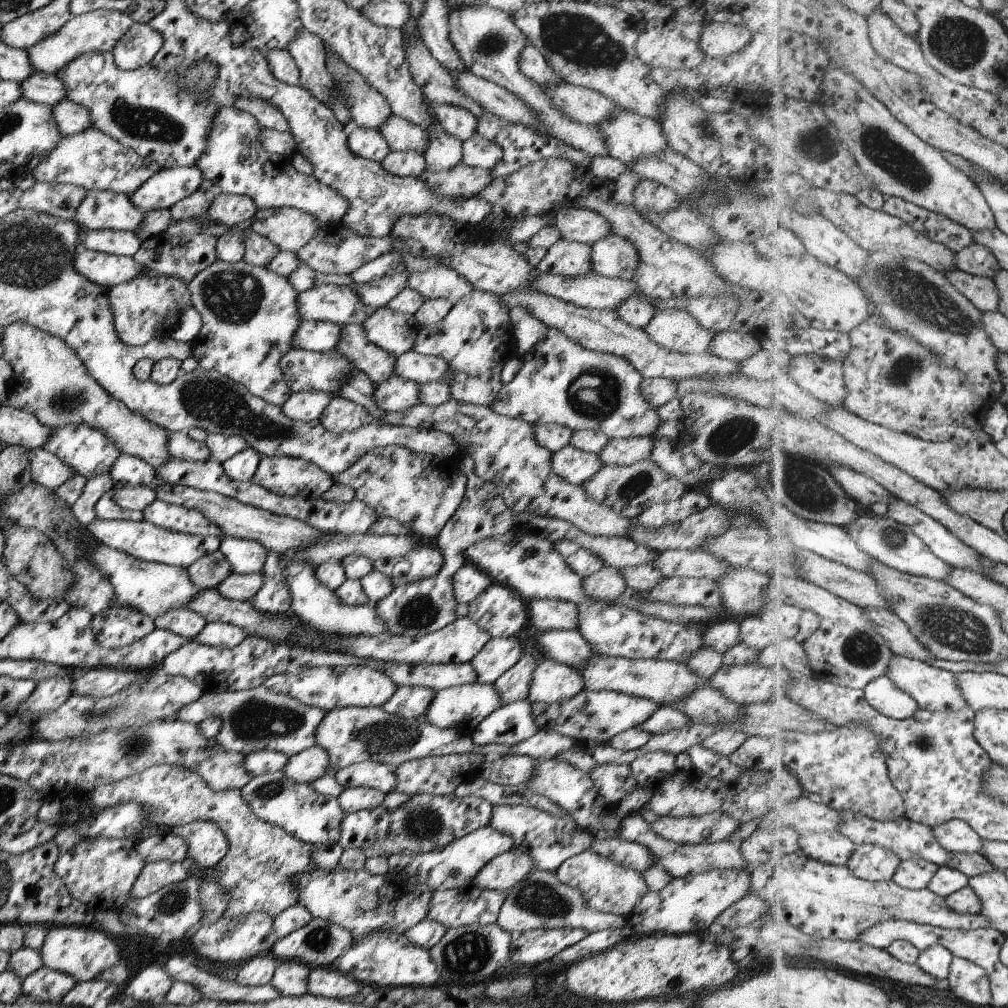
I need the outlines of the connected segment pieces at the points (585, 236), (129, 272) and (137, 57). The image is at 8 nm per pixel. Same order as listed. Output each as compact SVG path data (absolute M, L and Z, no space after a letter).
M563 207L551 214L550 226L559 230L560 239L593 245L611 234L609 222L593 210Z
M80 247L74 256L72 267L78 275L93 284L107 287L131 280L143 271L130 256L108 255Z
M133 23L113 45L111 51L114 66L124 71L141 68L149 64L161 43L161 35L148 23Z

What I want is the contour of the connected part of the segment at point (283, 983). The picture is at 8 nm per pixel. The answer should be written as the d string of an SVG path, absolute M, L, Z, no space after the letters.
M280 960L273 971L270 985L281 997L296 997L306 993L310 967L299 960Z

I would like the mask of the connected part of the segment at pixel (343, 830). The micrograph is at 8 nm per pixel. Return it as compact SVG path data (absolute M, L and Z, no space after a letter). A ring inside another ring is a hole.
M425 793L410 795L404 803L393 809L389 808L386 802L376 806L374 809L344 815L338 826L340 833L336 842L343 851L355 847L360 848L366 857L388 857L391 854L423 855L442 849L455 839L469 834L476 828L489 824L492 807L492 804L489 804L482 798L463 798L455 796L453 793L448 795L430 795Z

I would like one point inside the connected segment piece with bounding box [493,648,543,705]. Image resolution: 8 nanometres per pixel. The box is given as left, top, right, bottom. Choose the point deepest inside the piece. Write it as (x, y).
(513, 685)

